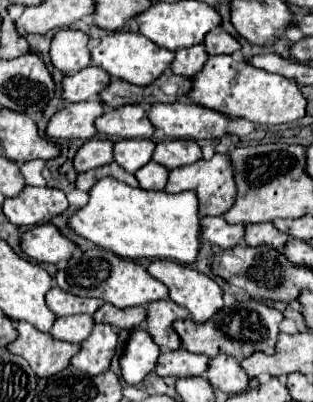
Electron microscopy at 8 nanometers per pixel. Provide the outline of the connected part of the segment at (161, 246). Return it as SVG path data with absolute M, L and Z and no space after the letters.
M103 178L89 190L89 202L79 208L69 220L69 228L81 238L111 250L127 260L159 258L181 264L191 264L199 252L199 202L195 192L167 194L163 190L151 192L143 188L131 188Z

